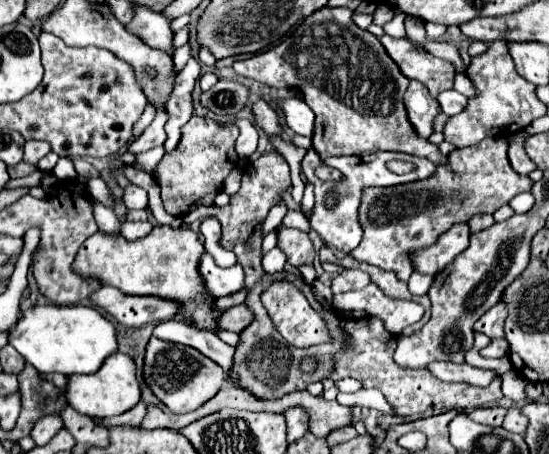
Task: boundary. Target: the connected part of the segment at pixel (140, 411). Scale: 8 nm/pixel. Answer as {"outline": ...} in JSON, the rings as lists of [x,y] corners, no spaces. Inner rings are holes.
{"outline":[[[139,401],[133,409],[129,409],[127,413],[119,415],[119,417],[109,417],[109,419],[103,419],[103,425],[107,427],[113,427],[113,425],[141,425],[141,421],[145,419],[147,415],[147,403],[145,401]]]}

